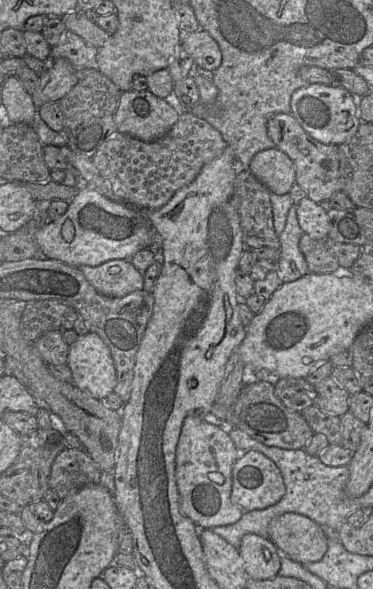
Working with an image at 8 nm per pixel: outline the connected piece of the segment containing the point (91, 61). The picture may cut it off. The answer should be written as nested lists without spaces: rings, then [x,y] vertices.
[[[66,30],[59,43],[52,47],[51,60],[67,59],[76,70],[95,67],[98,49],[77,34]]]

